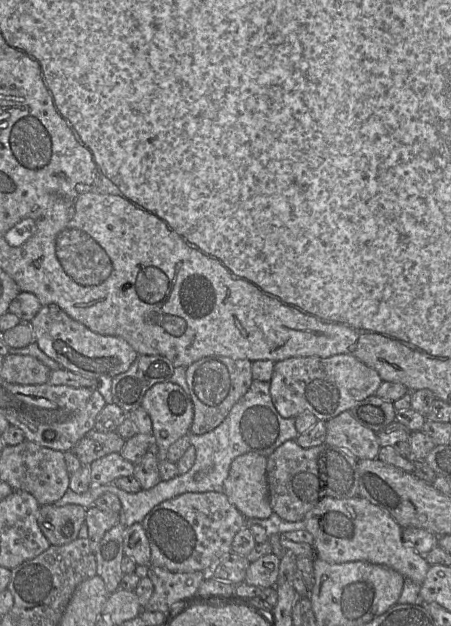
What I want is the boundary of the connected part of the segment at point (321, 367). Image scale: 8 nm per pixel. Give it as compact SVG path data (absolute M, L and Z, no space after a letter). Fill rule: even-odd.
M338 354L326 358L292 357L275 363L272 378L269 381L269 390L273 405L282 417L295 419L303 413L311 413L318 420L327 421L344 411L350 411L362 400L375 395L382 381L376 370L352 355Z

